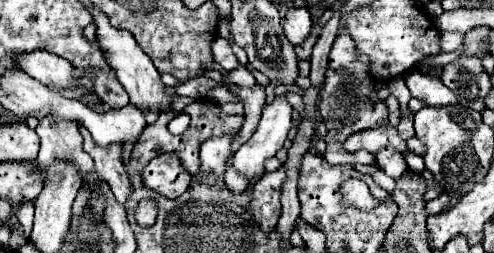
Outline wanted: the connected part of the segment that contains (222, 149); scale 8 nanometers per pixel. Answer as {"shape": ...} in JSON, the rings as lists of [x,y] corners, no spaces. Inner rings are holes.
{"shape":[[[223,136],[223,138],[209,138],[201,146],[201,172],[203,174],[217,174],[223,178],[225,162],[231,156],[231,140],[235,136]]]}

